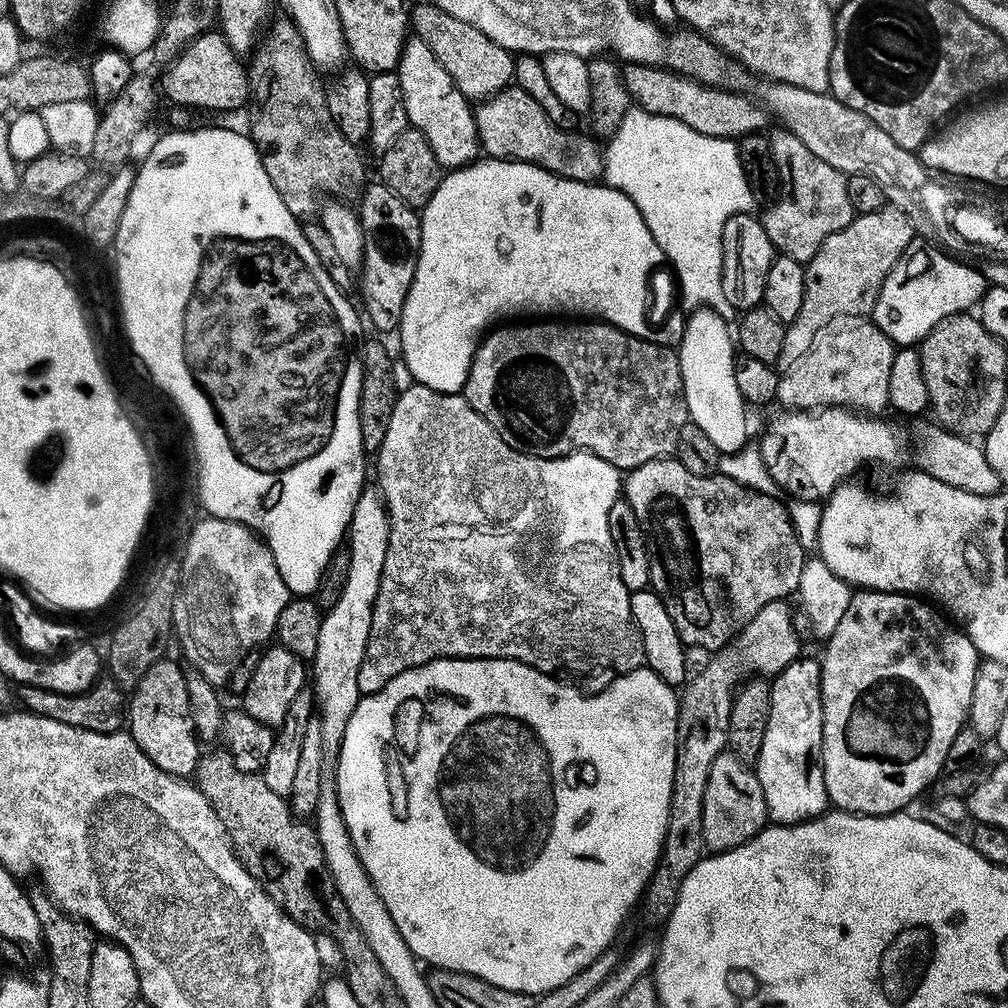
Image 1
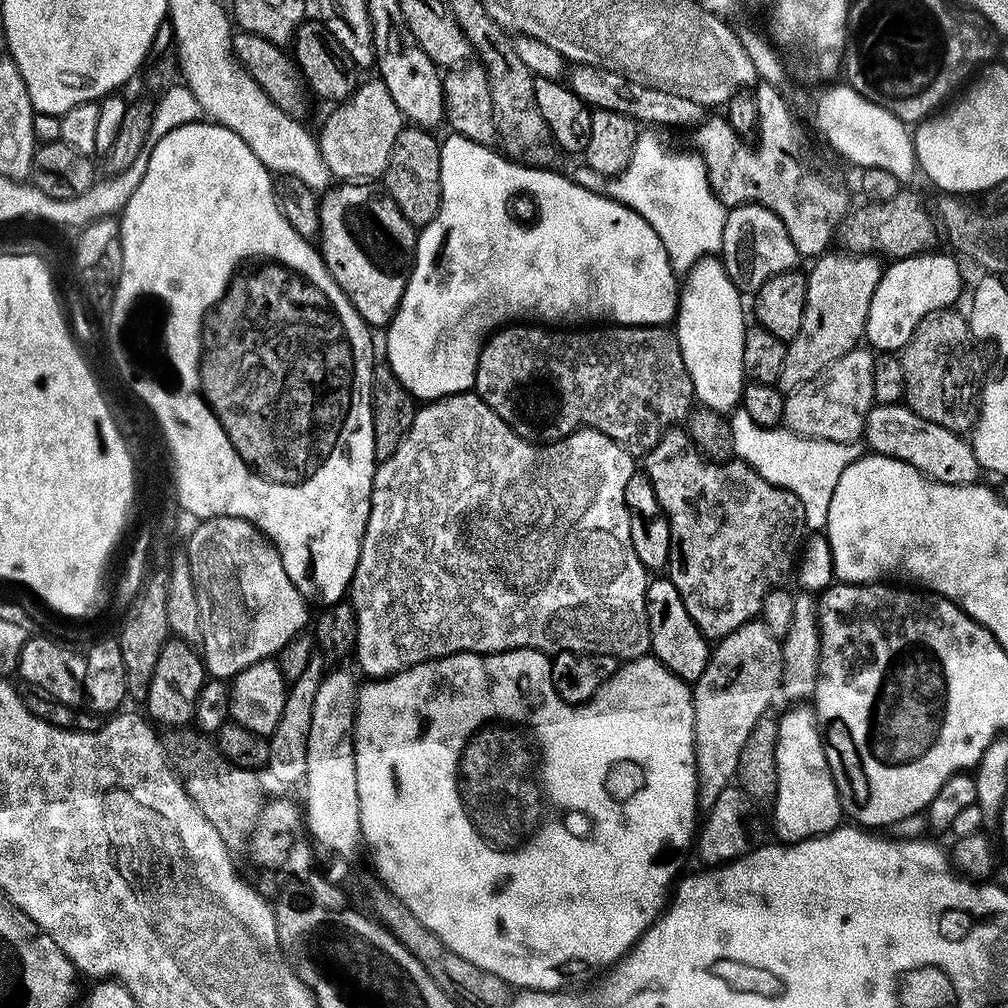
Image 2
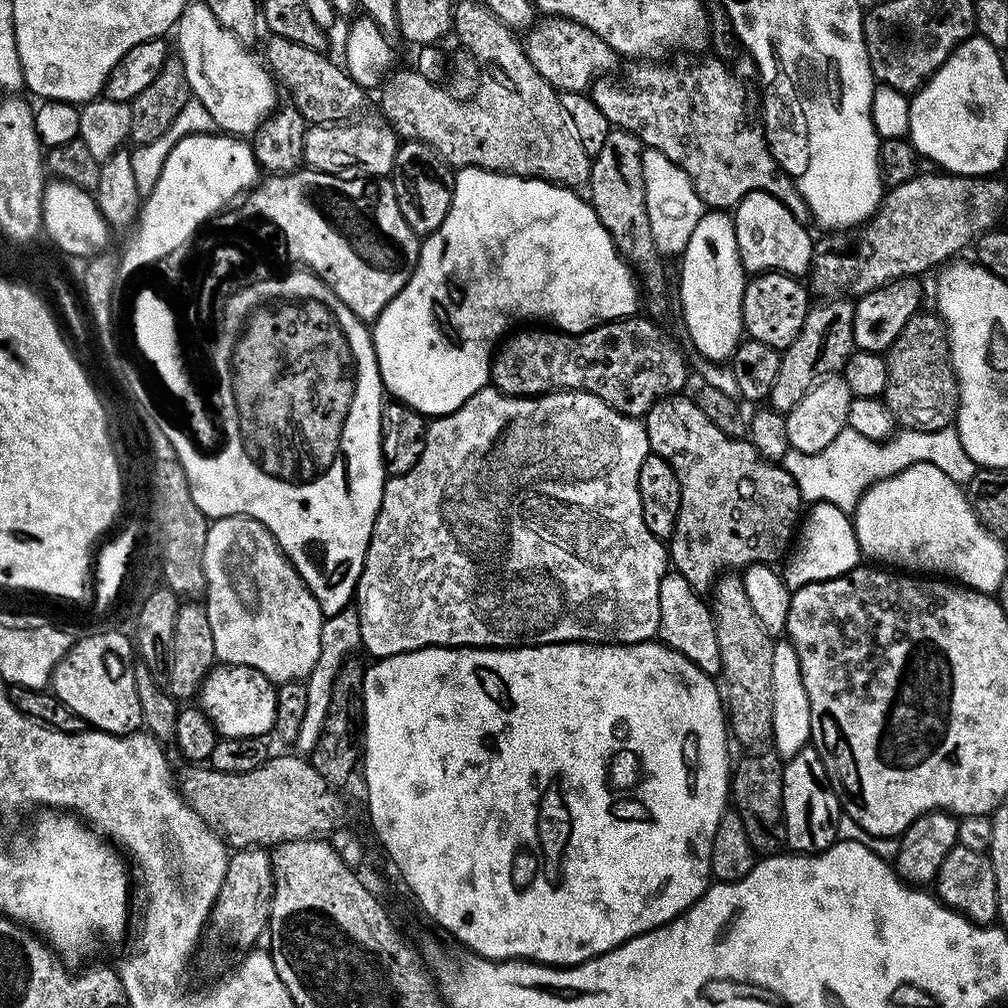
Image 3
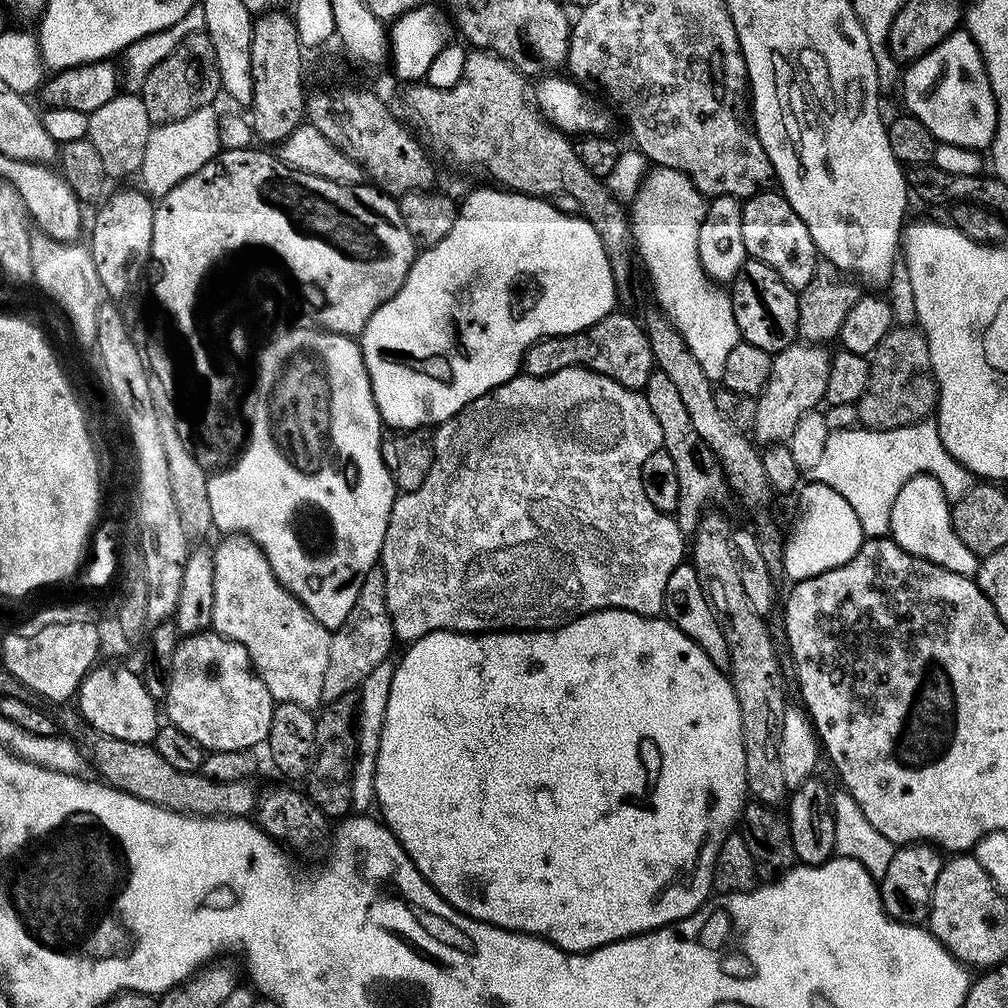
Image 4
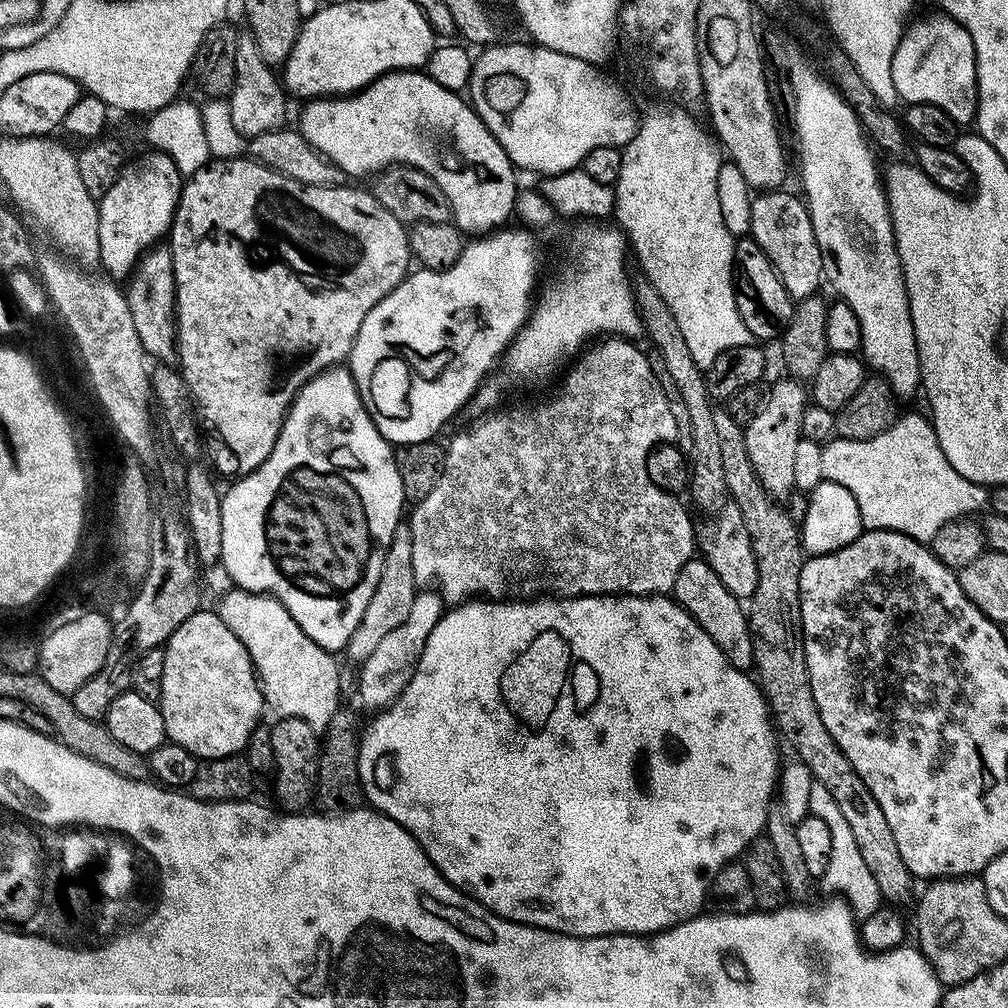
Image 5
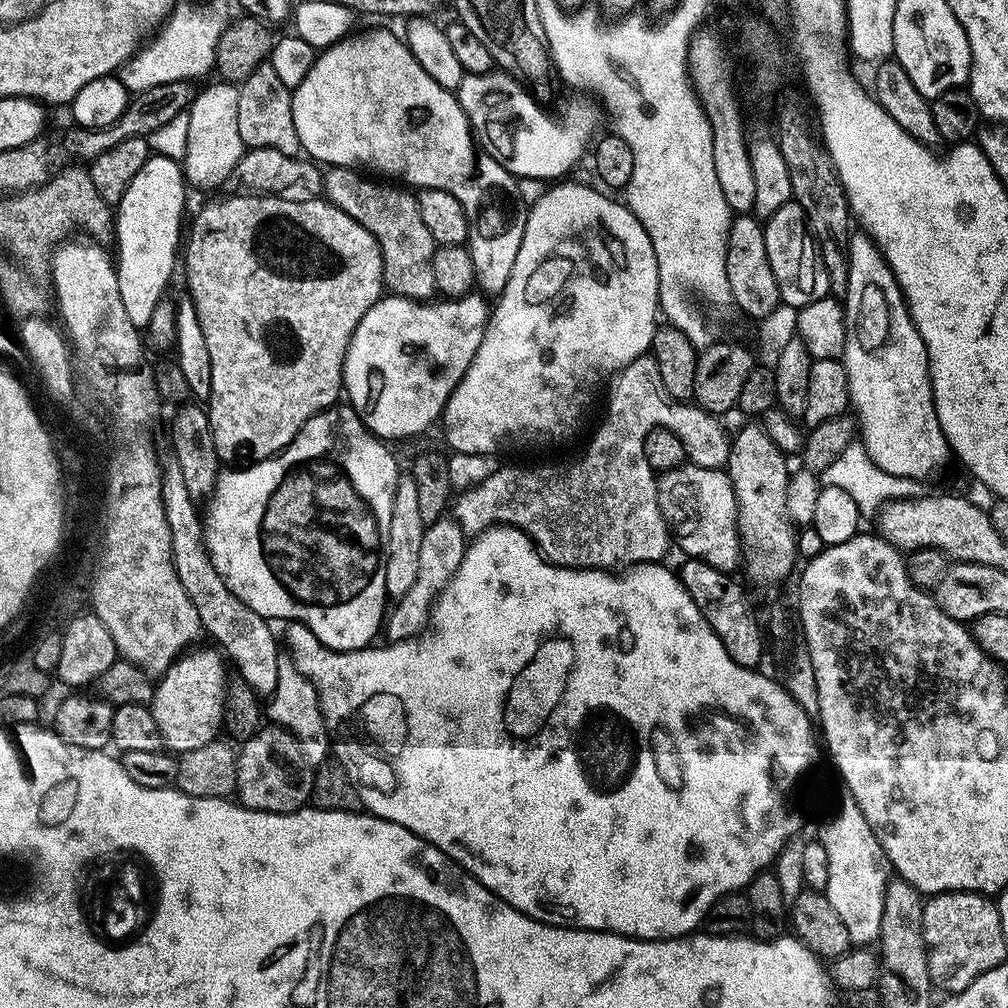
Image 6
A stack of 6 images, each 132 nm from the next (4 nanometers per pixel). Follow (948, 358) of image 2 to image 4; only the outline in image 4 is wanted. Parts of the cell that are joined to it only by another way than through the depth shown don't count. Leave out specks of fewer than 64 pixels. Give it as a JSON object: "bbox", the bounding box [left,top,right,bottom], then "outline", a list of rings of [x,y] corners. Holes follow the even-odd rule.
{"bbox":[855,326,940,430],"outline":[[[893,326],[878,342],[871,354],[870,386],[855,404],[858,421],[863,427],[874,430],[894,430],[929,419],[935,413],[940,391],[930,366],[930,350],[919,327]]]}

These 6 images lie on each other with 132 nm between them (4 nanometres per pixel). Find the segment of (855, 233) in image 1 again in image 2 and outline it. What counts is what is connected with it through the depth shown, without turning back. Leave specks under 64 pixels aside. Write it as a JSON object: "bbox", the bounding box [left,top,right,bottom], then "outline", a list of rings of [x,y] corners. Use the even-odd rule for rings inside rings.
{"bbox":[779,250,882,394],"outline":[[[829,250],[815,261],[812,272],[807,273],[806,306],[802,314],[802,326],[798,334],[787,341],[786,363],[782,365],[779,389],[784,394],[793,392],[810,378],[814,378],[830,362],[842,358],[850,350],[854,350],[865,339],[864,327],[866,314],[870,310],[870,298],[874,298],[874,290],[880,281],[882,260],[876,254],[853,254],[847,250]]]}

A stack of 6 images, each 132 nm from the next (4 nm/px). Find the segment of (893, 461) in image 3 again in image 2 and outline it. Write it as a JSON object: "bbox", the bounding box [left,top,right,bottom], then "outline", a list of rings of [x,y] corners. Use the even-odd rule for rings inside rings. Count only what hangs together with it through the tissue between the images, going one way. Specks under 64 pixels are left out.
{"bbox":[728,406,861,529],"outline":[[[741,406],[731,413],[728,425],[735,459],[749,464],[755,472],[762,474],[762,478],[766,478],[766,482],[777,484],[779,488],[793,492],[804,504],[808,528],[823,529],[828,522],[830,498],[834,498],[834,486],[838,486],[838,478],[842,478],[842,470],[846,470],[846,466],[860,459],[861,445],[811,440],[799,436],[797,432],[789,432],[783,426],[765,430],[754,422]]]}

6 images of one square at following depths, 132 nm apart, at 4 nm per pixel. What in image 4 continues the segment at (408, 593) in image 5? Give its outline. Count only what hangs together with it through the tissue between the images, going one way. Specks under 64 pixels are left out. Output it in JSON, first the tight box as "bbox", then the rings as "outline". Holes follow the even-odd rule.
{"bbox":[322,570,394,701],"outline":[[[373,570],[362,582],[354,610],[350,610],[350,614],[346,614],[346,622],[332,632],[330,662],[326,662],[326,679],[322,682],[322,701],[337,700],[342,698],[342,694],[356,692],[366,676],[389,659],[394,633],[385,594],[384,573]]]}

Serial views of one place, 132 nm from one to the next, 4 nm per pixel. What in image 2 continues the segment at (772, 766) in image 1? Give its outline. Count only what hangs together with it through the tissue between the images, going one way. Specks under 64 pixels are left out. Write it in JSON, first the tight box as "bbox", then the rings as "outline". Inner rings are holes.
{"bbox":[770,706,842,844],"outline":[[[808,706],[789,707],[792,709],[778,720],[776,794],[770,807],[772,824],[776,827],[775,839],[785,844],[824,836],[842,824],[840,795],[826,758],[825,737],[816,723],[815,711],[804,707]]]}

